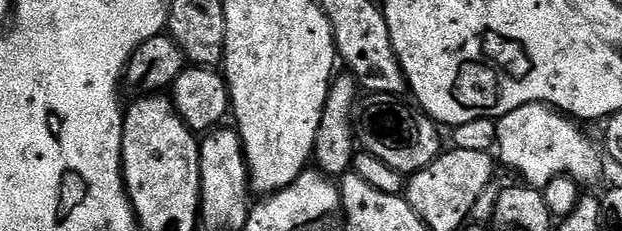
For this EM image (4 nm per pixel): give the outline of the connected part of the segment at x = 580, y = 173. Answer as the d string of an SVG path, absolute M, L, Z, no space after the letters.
M526 104L499 117L495 138L498 159L520 172L524 185L540 190L558 176L567 176L581 186L595 184L603 176L604 157L601 152L599 157L594 142L578 127L582 128L574 119L546 104Z

